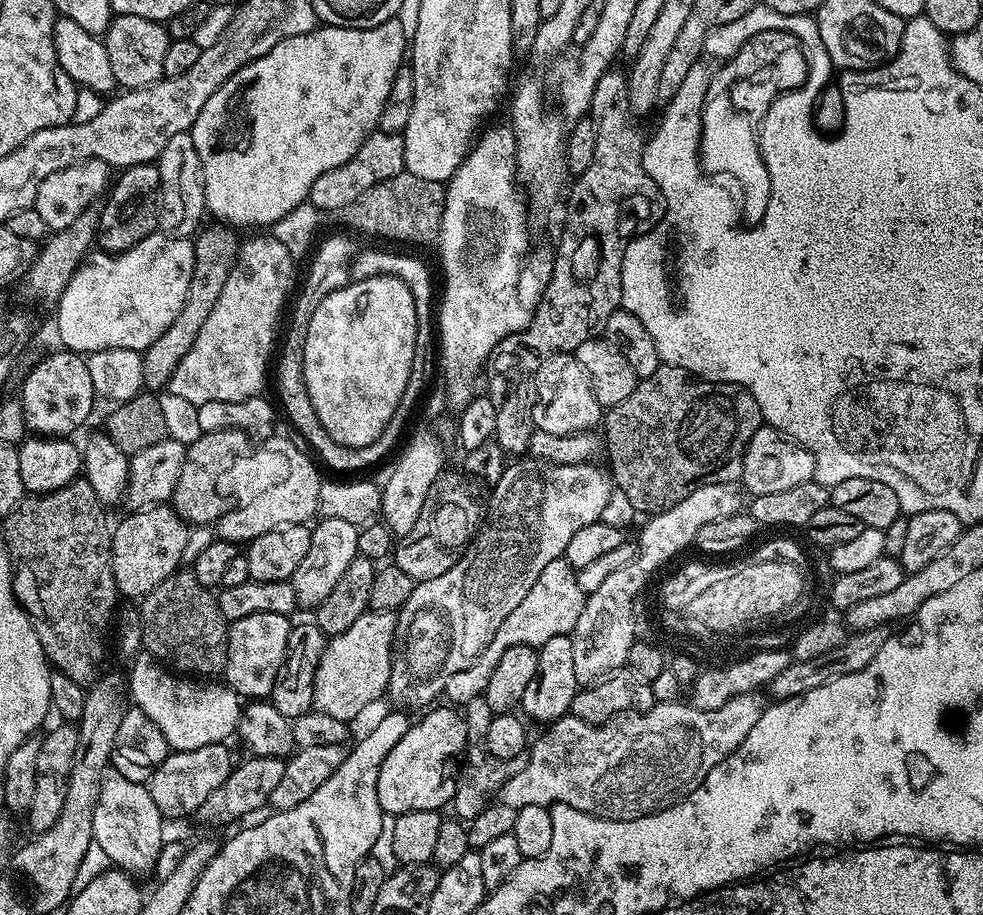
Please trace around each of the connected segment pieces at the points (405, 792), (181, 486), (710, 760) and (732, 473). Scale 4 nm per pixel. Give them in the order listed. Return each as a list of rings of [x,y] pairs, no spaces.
[[[452,706],[433,707],[431,710],[425,711],[420,721],[413,723],[398,742],[398,746],[394,746],[394,750],[390,750],[390,754],[386,754],[386,762],[382,762],[382,766],[378,770],[378,802],[380,808],[386,814],[399,814],[401,812],[409,812],[410,810],[430,810],[435,812],[451,805],[452,795],[456,789],[454,783],[458,775],[458,765],[461,763],[462,757],[468,746],[468,727],[464,721],[463,715],[455,707]]]
[[[227,428],[217,432],[200,432],[197,437],[193,444],[189,443],[184,449],[182,474],[178,474],[178,486],[174,486],[170,506],[189,526],[212,526],[226,512],[226,505],[224,506],[224,500],[220,497],[222,481],[225,479],[227,471],[234,465],[234,462],[237,462],[249,451],[248,440],[250,441],[250,436],[249,433],[240,432],[237,428]]]
[[[759,691],[738,694],[718,710],[701,712],[688,702],[656,702],[647,710],[614,716],[601,725],[587,724],[571,714],[553,720],[537,740],[531,741],[526,766],[500,788],[499,803],[514,809],[531,804],[565,804],[603,820],[633,820],[666,810],[698,790],[706,774],[750,734],[766,707],[760,695]]]
[[[661,363],[658,370],[654,370],[654,374],[650,374],[650,378],[639,381],[634,390],[634,394],[630,394],[630,398],[618,402],[618,406],[607,409],[602,416],[602,429],[604,428],[604,440],[602,436],[602,444],[608,447],[608,452],[612,455],[612,468],[610,467],[610,476],[614,481],[615,487],[626,494],[630,502],[636,508],[637,513],[655,514],[666,511],[668,507],[674,506],[675,503],[681,502],[682,498],[686,498],[694,490],[699,487],[712,483],[736,484],[740,480],[742,474],[742,462],[744,461],[744,445],[746,443],[746,431],[744,432],[744,423],[748,423],[747,431],[749,433],[757,432],[762,427],[762,417],[760,414],[760,406],[758,402],[749,399],[745,412],[739,412],[736,404],[730,397],[737,395],[738,389],[734,384],[714,384],[711,380],[702,380],[692,373],[682,370],[678,366],[670,366]]]

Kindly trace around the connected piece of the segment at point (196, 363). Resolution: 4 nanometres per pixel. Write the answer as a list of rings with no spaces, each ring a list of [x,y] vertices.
[[[264,234],[254,237],[253,240],[245,239],[226,278],[226,286],[222,286],[222,294],[218,294],[214,310],[210,310],[210,318],[206,318],[202,330],[198,330],[198,338],[194,338],[194,344],[178,362],[174,374],[167,382],[167,391],[172,391],[178,399],[185,400],[191,406],[206,402],[238,402],[261,395],[265,391],[264,379],[267,376],[269,379],[270,376],[268,355],[271,354],[272,343],[276,340],[276,327],[280,324],[280,315],[283,312],[285,315],[286,305],[289,303],[292,267],[294,261],[286,246],[282,246],[282,242],[275,240],[272,235]]]

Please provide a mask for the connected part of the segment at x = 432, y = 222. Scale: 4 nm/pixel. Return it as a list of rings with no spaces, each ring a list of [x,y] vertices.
[[[402,171],[394,178],[366,190],[366,194],[362,194],[362,198],[350,202],[350,206],[344,208],[342,219],[344,219],[346,227],[353,228],[353,230],[348,229],[353,233],[365,232],[368,236],[381,236],[384,240],[435,245],[440,239],[440,227],[444,213],[444,190],[444,184],[426,182],[426,178],[414,178],[414,174]]]

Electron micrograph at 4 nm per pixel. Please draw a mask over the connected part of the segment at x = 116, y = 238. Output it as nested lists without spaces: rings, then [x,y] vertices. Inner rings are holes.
[[[155,163],[130,166],[117,176],[120,177],[117,180],[115,177],[100,208],[98,229],[99,247],[113,254],[130,250],[135,244],[142,242],[142,238],[157,231],[160,203],[160,169]]]

